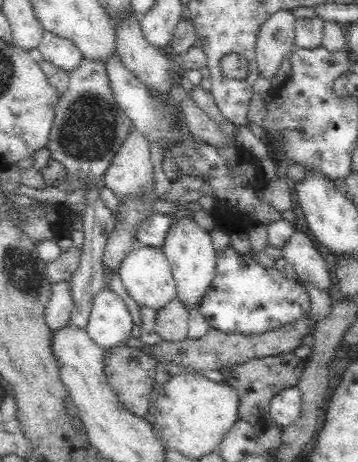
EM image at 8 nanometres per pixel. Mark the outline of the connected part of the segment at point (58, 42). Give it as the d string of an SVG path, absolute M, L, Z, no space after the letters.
M43 30L43 36L37 48L42 52L44 60L52 62L54 66L58 66L58 68L68 71L68 73L83 58L76 42L68 38L62 38L62 36L48 30Z

